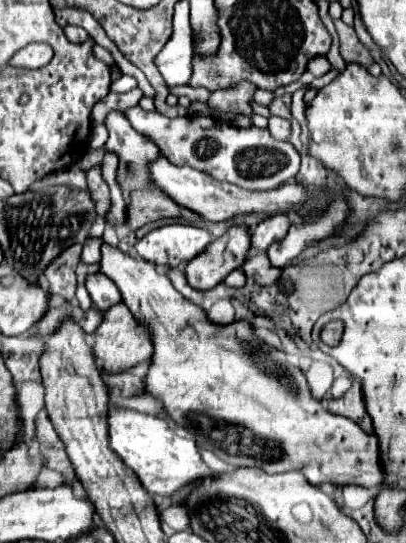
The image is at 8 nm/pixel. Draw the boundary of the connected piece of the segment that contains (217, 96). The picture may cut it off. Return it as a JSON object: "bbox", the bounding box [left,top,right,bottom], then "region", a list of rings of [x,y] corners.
{"bbox":[207,82,257,114],"region":[[[239,82],[237,88],[226,88],[211,93],[207,103],[221,114],[251,114],[249,102],[257,88],[249,82]]]}

